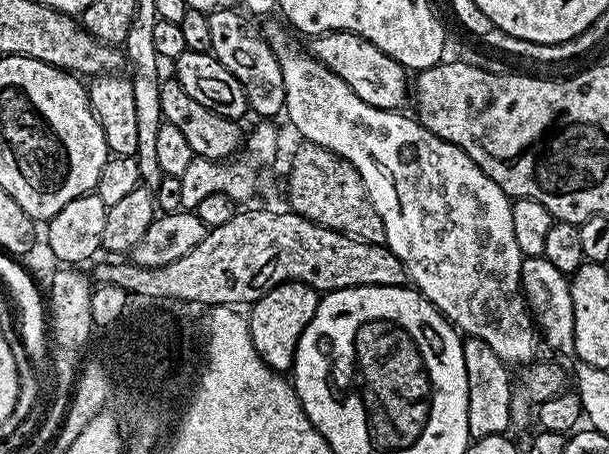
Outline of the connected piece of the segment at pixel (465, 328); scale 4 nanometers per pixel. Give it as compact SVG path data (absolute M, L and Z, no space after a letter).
M268 23L264 37L284 76L285 117L290 117L291 124L303 134L301 137L305 141L336 152L336 156L348 160L348 164L360 172L370 202L380 220L384 220L385 245L401 260L413 289L441 310L447 322L463 335L484 340L502 362L525 364L535 361L533 353L538 338L522 293L524 255L516 244L516 232L512 232L511 199L463 150L428 132L417 117L410 115L409 118L406 112L378 110L372 104L364 104L336 72L320 64L305 49L290 46L287 27L282 26Z

